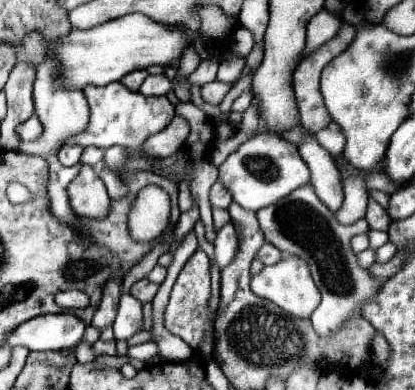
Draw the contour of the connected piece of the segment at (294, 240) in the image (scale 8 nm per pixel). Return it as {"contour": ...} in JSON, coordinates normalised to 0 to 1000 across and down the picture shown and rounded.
{"contour":[[[754,474],[720,479],[677,515],[624,536],[619,562],[648,623],[740,669],[754,721],[773,751],[773,777],[749,808],[764,859],[798,864],[827,838],[831,823],[870,813],[875,787],[894,777],[923,736],[928,721],[899,710],[889,690],[875,690],[860,654],[846,644],[846,608],[880,592],[880,562],[851,577],[822,577],[807,562],[807,546],[773,521]]]}

